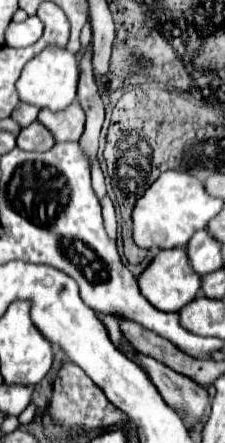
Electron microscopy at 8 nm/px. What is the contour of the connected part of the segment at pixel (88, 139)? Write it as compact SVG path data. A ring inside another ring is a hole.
M91 45L83 49L83 57L79 61L79 89L77 89L77 101L81 103L87 123L85 123L85 133L81 135L81 147L85 149L85 157L89 157L89 165L97 157L97 141L99 141L99 131L105 119L105 109L103 101L97 91L97 83L93 77L93 67L91 67Z

